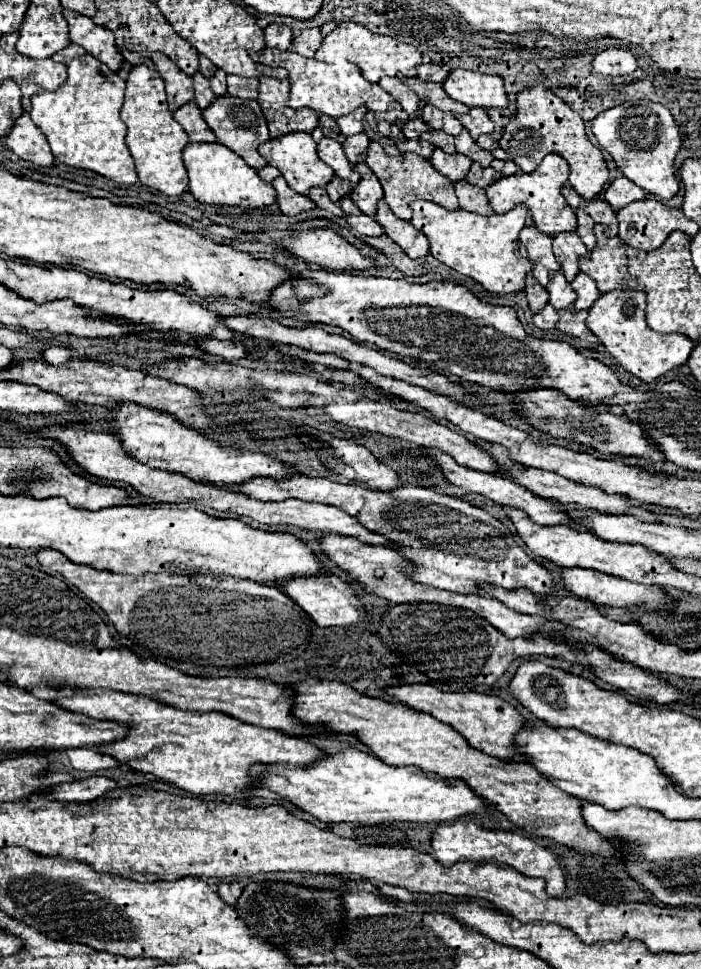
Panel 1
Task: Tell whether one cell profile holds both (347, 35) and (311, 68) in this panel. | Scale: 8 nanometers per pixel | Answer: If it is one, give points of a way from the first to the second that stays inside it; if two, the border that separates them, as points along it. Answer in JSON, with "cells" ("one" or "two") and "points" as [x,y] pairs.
{"cells":"two","points":[[314,58],[317,61],[328,64],[352,63],[360,69],[362,76],[369,83],[379,84]]}

